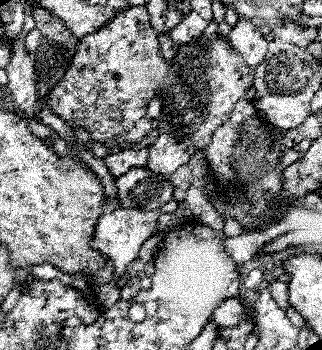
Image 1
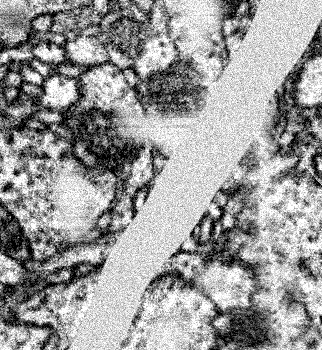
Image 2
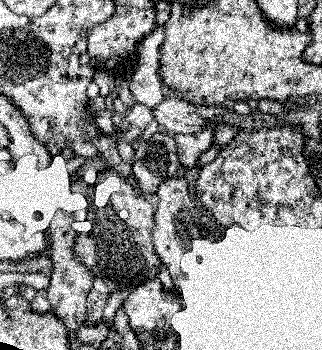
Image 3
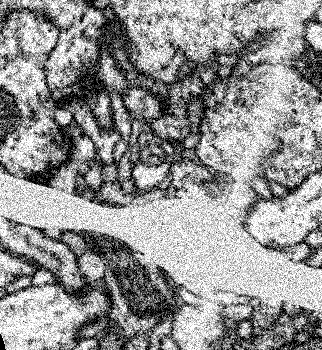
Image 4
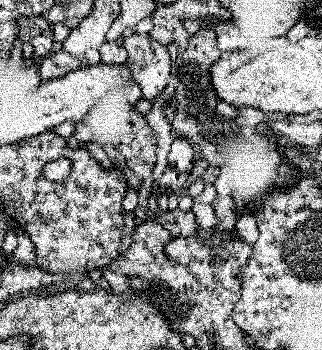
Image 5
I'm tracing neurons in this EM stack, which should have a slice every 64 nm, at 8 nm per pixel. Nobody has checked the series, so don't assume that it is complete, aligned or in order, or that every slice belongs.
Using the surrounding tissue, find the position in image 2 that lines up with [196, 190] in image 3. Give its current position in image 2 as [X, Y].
[118, 179]

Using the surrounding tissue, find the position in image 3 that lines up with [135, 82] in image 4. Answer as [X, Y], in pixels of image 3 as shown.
[166, 93]

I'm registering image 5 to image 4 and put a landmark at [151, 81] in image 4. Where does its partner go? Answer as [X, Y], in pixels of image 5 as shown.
[156, 270]

